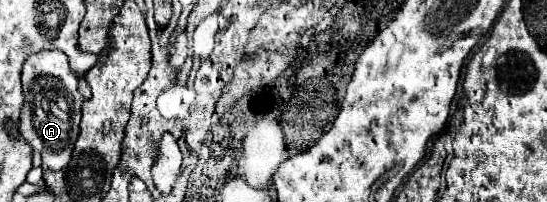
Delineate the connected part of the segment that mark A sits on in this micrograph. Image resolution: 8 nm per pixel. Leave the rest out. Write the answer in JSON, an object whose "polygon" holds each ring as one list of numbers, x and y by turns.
{"polygon":[[43,51,25,61,21,75,25,105,21,109,19,131,31,149,41,153,43,169,59,171,65,169,71,161,71,153,79,137,83,105,83,97,77,93,79,79,81,75,69,67,69,59,61,51]]}

